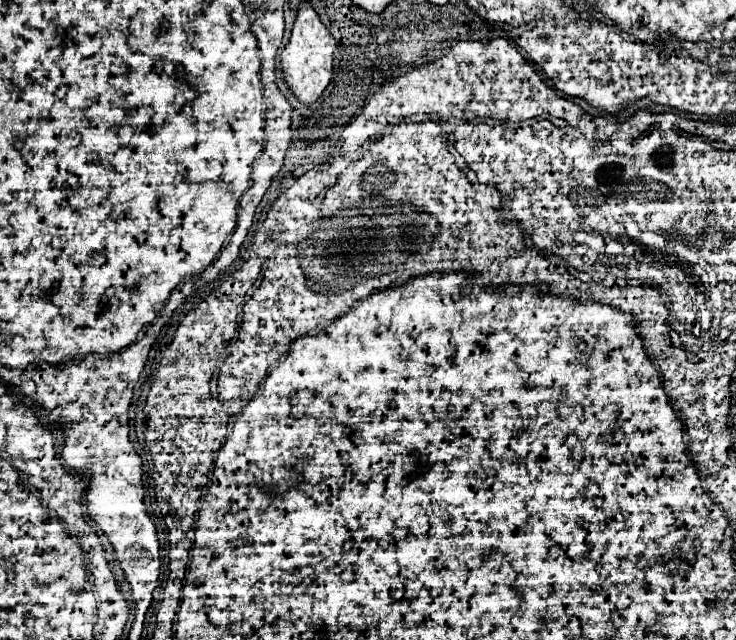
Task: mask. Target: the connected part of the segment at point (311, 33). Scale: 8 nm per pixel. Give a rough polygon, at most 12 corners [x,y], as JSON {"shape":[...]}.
{"shape":[[302,4],[280,54],[284,82],[316,102],[334,72],[336,40]]}

